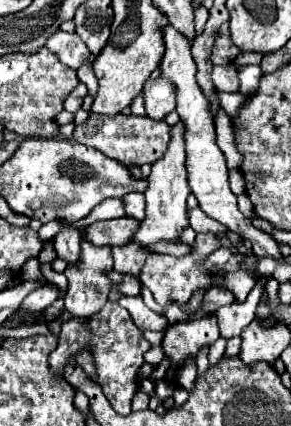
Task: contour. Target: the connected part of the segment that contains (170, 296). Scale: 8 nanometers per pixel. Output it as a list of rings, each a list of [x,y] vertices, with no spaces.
[[[199,233],[195,237],[195,245],[191,247],[191,253],[185,255],[185,257],[171,257],[171,255],[157,255],[157,253],[147,257],[139,279],[141,279],[143,287],[147,287],[153,293],[153,297],[155,297],[155,301],[159,305],[163,305],[163,307],[169,305],[169,303],[185,305],[195,291],[211,289],[211,285],[213,285],[211,283],[211,273],[203,267],[203,263],[219,247],[221,247],[221,241],[219,241],[217,235],[213,235],[213,233]]]

